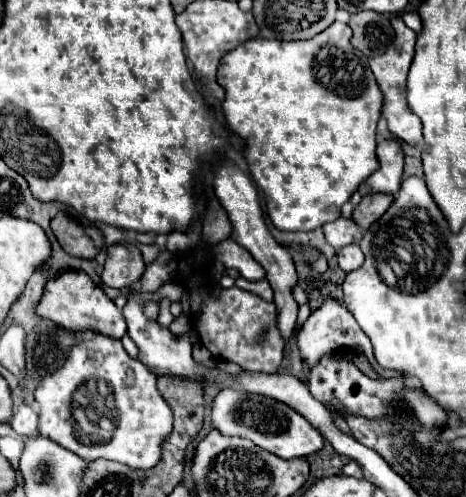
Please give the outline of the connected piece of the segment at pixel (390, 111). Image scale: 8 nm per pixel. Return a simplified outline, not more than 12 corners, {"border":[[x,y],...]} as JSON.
{"border":[[393,17],[393,45],[369,65],[385,97],[389,131],[421,143],[423,123],[407,105],[415,31]]}

